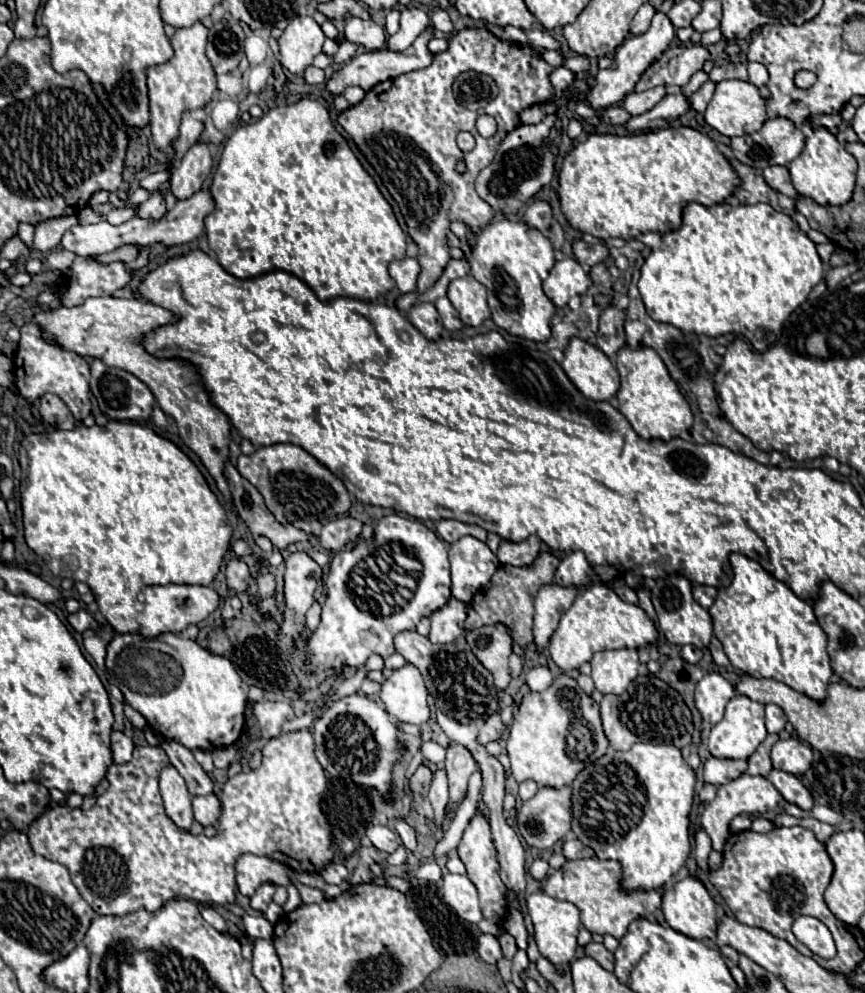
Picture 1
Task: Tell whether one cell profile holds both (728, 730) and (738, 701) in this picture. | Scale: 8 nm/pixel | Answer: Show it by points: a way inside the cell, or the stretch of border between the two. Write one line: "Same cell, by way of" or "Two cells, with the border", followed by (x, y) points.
Same cell, by way of (737, 730)

